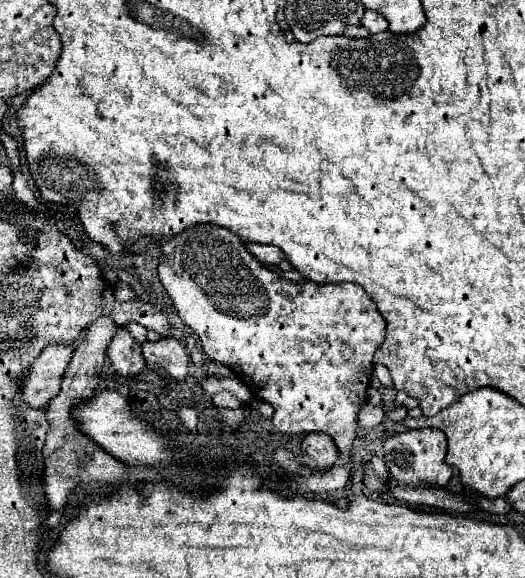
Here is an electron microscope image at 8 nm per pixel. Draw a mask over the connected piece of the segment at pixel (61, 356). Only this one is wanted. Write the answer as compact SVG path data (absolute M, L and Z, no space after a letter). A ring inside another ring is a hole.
M49 344L33 362L29 378L23 384L23 396L31 402L31 406L47 406L47 402L59 394L63 374L73 358L73 352L73 344Z

